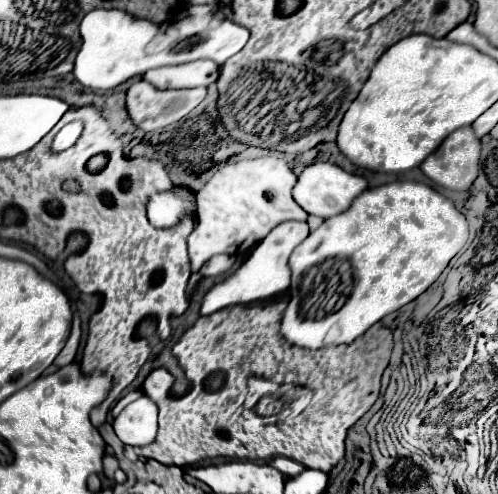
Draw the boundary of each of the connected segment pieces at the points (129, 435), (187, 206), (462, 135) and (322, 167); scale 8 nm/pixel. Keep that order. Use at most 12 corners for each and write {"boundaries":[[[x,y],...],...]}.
{"boundaries":[[[147,395],[129,403],[113,421],[125,445],[153,443],[157,405]],[[171,187],[149,199],[153,227],[195,219],[195,191]],[[453,131],[421,165],[437,185],[465,191],[477,179],[481,143]],[[333,163],[305,167],[293,199],[329,219],[349,209],[367,181]]]}

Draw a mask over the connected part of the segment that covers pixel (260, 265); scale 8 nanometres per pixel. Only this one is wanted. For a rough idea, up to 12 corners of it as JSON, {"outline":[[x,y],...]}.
{"outline":[[307,223],[277,225],[203,299],[201,315],[289,287],[291,251]]}

